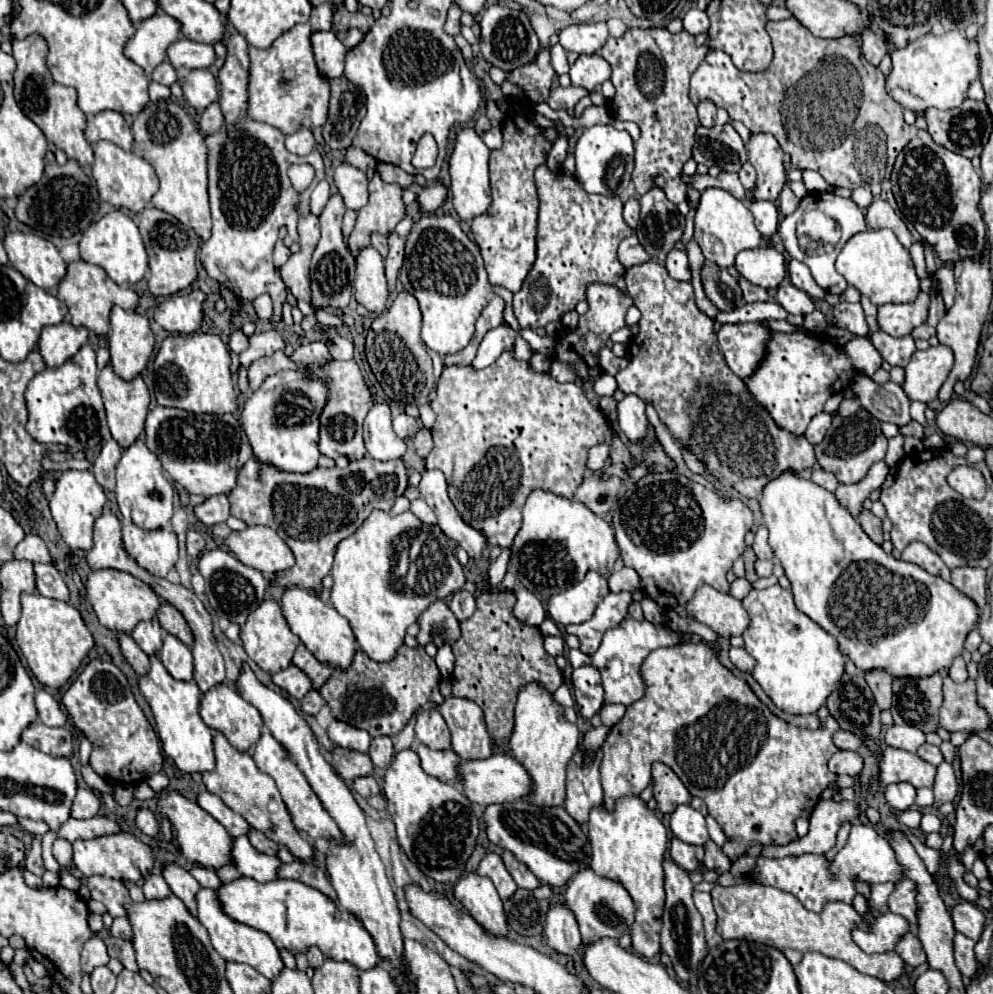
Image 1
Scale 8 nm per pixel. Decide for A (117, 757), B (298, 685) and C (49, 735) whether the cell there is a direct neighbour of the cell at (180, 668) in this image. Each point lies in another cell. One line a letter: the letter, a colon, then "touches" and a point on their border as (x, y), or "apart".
A: apart
B: apart
C: apart

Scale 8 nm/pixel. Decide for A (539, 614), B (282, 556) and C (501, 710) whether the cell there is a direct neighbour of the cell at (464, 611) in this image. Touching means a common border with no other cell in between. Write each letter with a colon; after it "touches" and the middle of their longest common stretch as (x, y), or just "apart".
A: apart
B: apart
C: touches (472, 614)

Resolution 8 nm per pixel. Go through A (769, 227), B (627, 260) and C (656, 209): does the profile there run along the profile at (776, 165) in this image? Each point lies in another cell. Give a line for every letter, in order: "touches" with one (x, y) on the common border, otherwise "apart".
A: touches (761, 199)
B: apart
C: apart

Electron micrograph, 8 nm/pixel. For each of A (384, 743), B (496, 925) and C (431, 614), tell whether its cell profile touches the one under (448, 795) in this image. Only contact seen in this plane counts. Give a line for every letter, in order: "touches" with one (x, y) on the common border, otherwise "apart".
A: touches (390, 762)
B: touches (460, 878)
C: apart

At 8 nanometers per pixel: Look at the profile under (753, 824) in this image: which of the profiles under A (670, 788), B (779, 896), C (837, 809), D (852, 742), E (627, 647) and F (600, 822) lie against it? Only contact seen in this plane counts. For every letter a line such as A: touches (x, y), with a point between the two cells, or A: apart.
A: touches (673, 772)
B: apart
C: touches (781, 845)
D: touches (833, 739)
E: touches (642, 666)
F: touches (617, 799)

